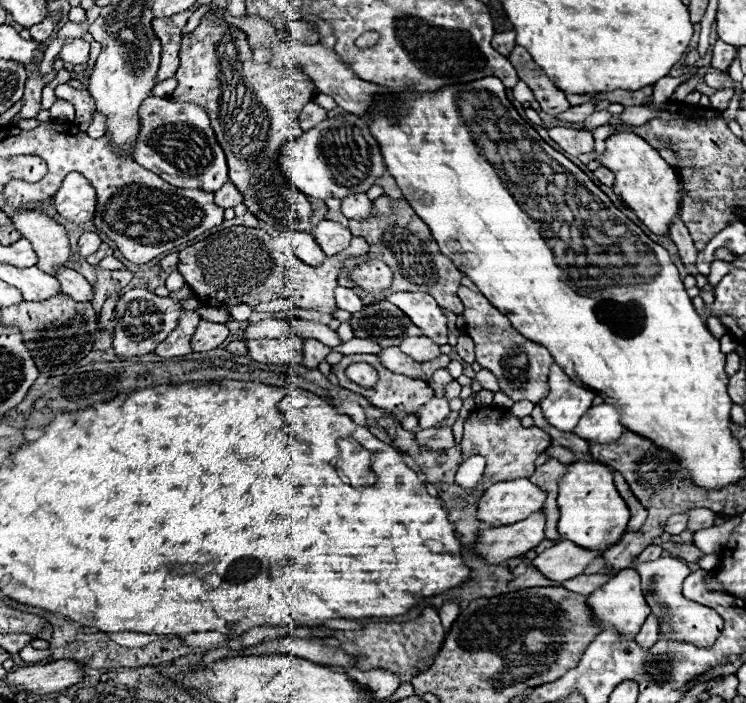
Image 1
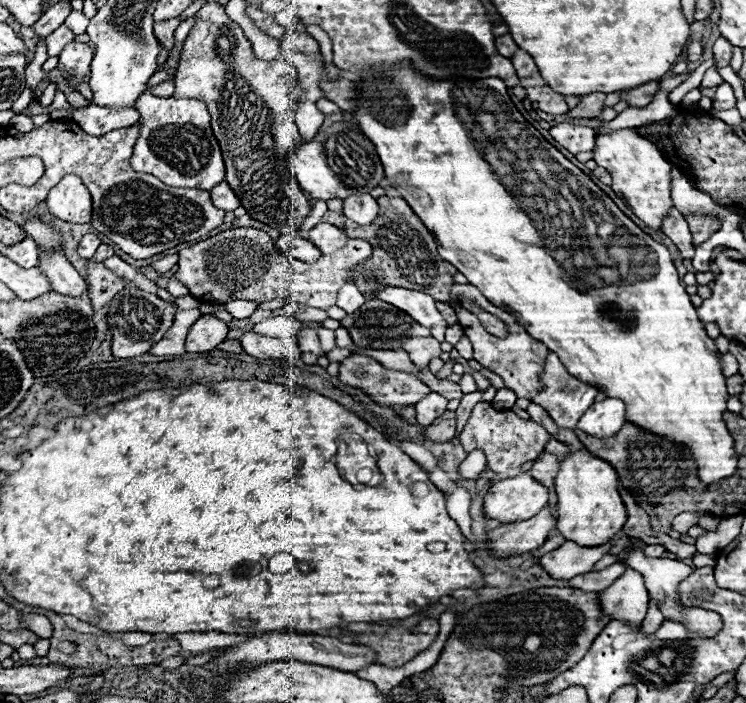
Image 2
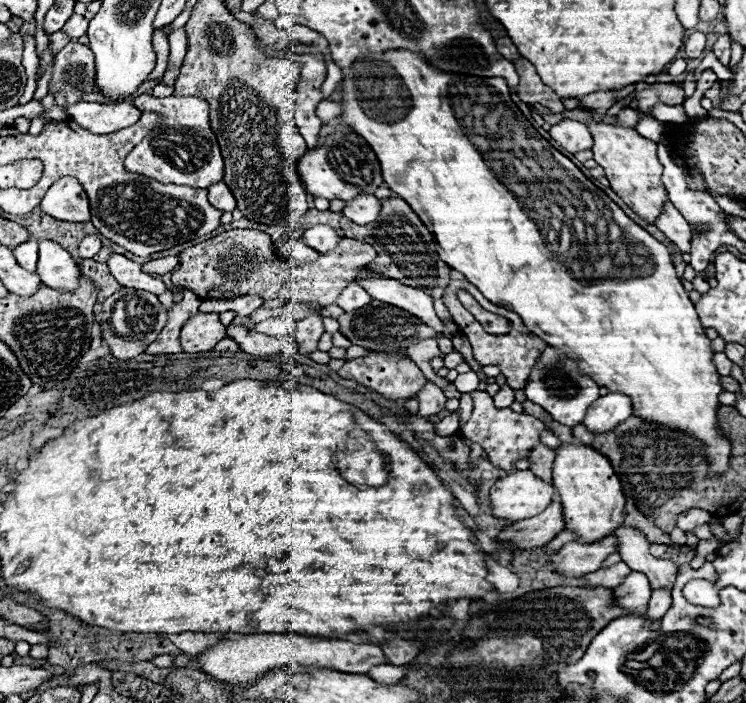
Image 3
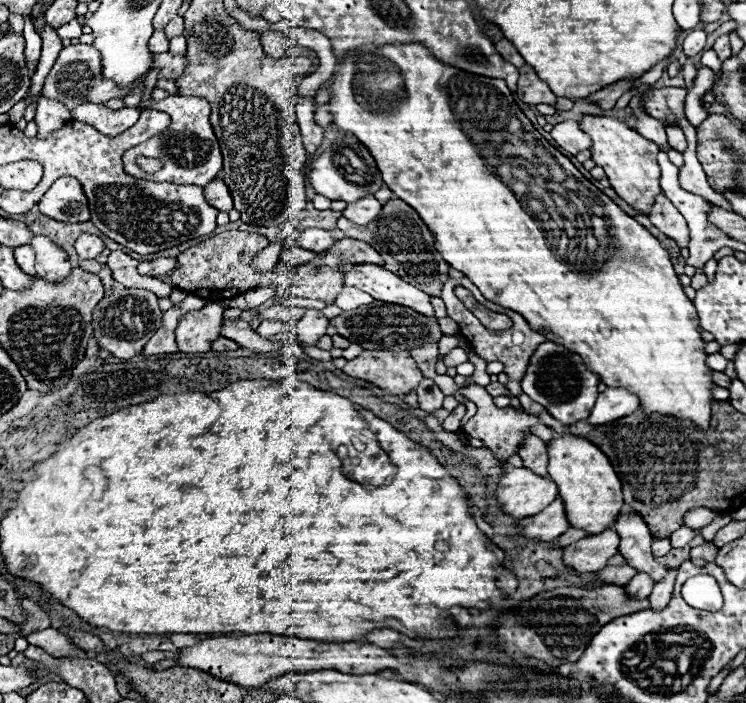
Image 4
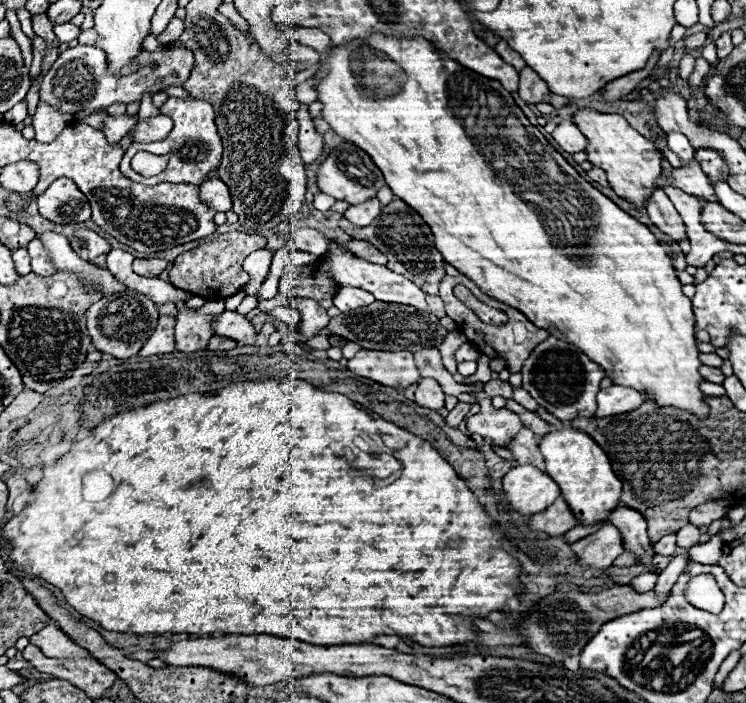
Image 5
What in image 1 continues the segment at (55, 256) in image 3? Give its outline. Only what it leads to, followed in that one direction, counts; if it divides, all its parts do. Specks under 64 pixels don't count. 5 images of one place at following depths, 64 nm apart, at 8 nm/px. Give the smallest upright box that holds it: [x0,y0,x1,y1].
[54,266,92,302]

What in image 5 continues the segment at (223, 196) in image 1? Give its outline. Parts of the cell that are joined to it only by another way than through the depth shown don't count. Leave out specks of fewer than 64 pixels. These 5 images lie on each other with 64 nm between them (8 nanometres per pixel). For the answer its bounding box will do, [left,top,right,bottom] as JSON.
[198,178,232,212]

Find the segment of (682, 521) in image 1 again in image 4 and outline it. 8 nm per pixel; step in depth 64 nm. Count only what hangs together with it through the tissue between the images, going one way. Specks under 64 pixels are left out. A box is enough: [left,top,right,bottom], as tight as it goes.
[684,508,720,530]

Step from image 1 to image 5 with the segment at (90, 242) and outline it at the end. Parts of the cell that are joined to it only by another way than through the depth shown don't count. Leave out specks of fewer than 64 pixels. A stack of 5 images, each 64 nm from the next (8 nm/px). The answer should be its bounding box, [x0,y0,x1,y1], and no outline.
[70,228,112,260]

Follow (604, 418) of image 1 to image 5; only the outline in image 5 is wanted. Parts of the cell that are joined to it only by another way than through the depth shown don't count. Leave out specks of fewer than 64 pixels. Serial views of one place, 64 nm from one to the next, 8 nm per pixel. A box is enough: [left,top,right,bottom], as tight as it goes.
[594,386,646,416]

